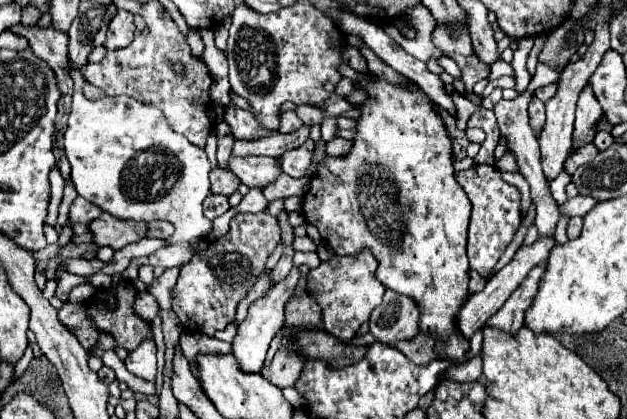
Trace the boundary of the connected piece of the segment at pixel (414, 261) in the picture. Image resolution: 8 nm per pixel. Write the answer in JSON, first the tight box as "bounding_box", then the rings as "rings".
{"bounding_box":[302,77,470,365],"rings":[[[372,77],[372,81],[368,85],[362,85],[356,81],[358,89],[366,89],[370,99],[360,107],[362,115],[358,119],[358,131],[354,137],[354,147],[348,155],[342,157],[326,157],[322,161],[322,165],[318,167],[318,173],[312,175],[310,179],[310,189],[304,195],[304,203],[302,203],[302,213],[306,217],[306,221],[314,227],[318,227],[324,243],[340,255],[358,255],[364,249],[370,249],[372,255],[378,259],[378,271],[376,277],[390,287],[396,293],[402,293],[406,297],[410,297],[418,309],[420,309],[420,333],[432,333],[432,337],[436,337],[436,353],[440,353],[440,359],[448,359],[454,365],[466,363],[468,357],[468,349],[470,349],[470,341],[456,329],[456,313],[462,309],[462,305],[466,303],[470,291],[468,291],[468,281],[470,281],[470,265],[468,265],[468,253],[466,253],[466,243],[468,243],[468,221],[470,221],[470,201],[464,193],[464,189],[460,189],[460,183],[454,177],[454,167],[452,167],[452,143],[448,137],[448,131],[440,119],[440,115],[432,109],[432,103],[418,91],[410,91],[410,89],[402,89],[396,85],[390,85],[386,81],[380,81],[376,77]]]}

